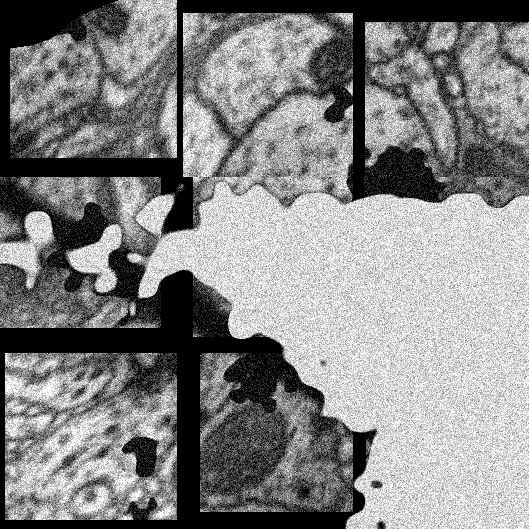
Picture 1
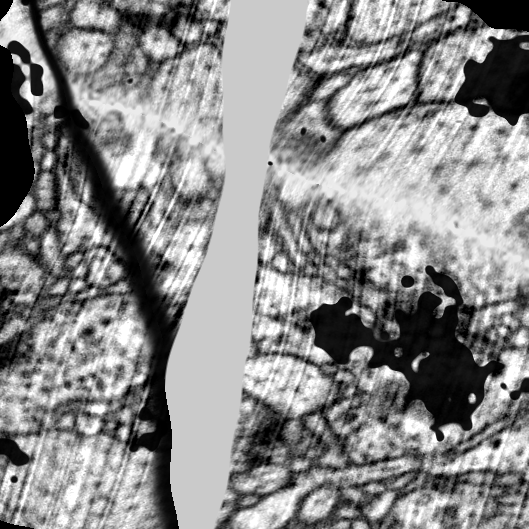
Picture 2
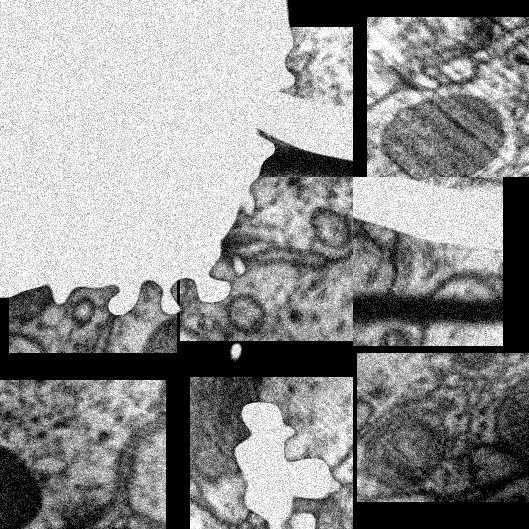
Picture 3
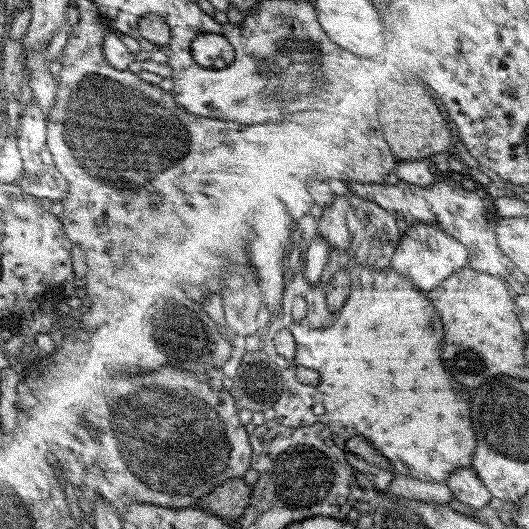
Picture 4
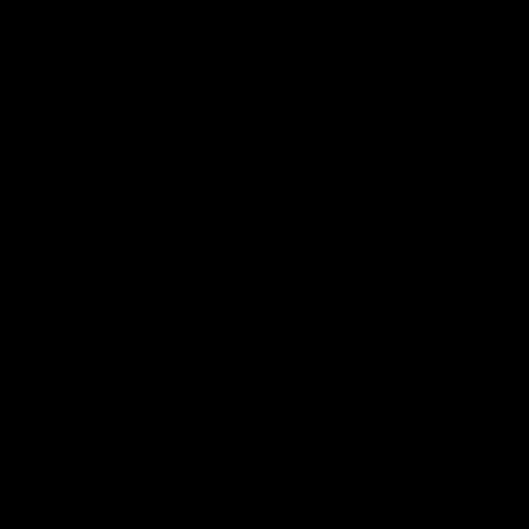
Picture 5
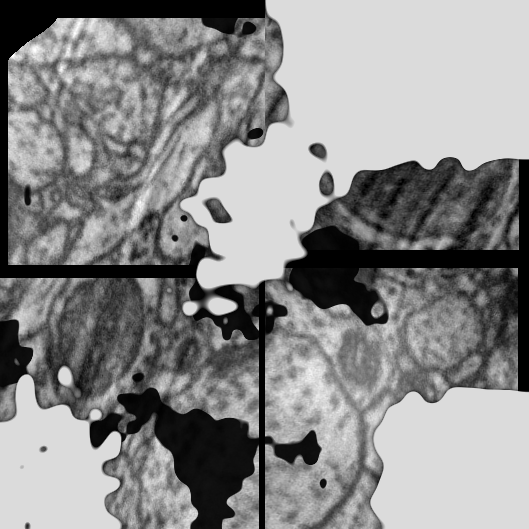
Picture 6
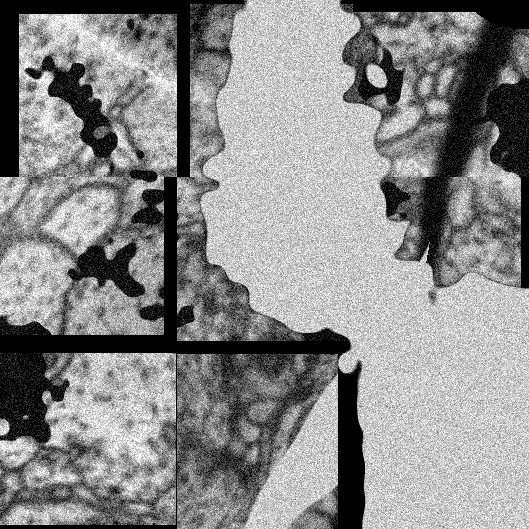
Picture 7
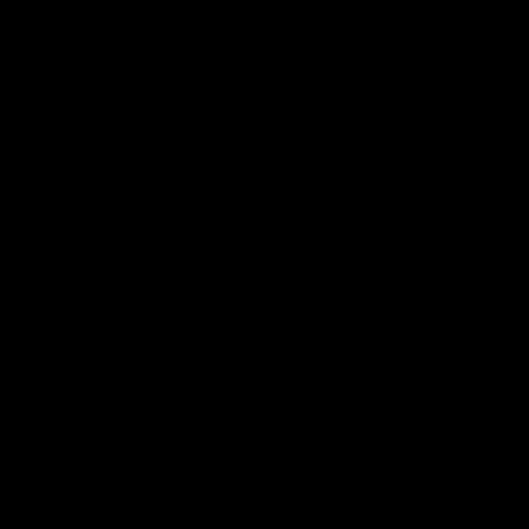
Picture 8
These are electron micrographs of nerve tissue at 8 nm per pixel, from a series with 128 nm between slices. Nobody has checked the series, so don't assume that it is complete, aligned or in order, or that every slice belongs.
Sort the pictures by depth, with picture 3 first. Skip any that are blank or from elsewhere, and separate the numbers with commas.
3, 4, 7, 6, 2, 1

